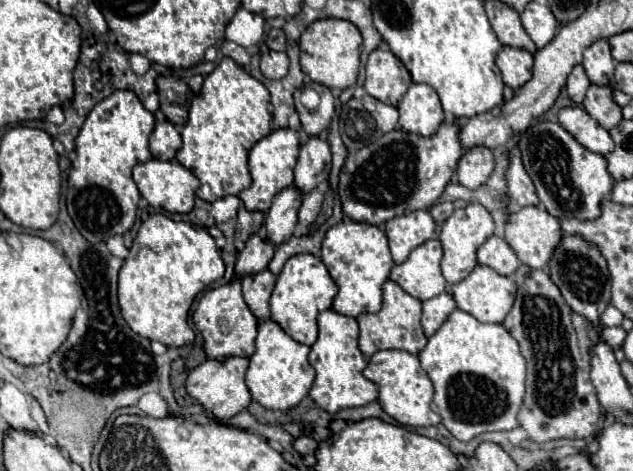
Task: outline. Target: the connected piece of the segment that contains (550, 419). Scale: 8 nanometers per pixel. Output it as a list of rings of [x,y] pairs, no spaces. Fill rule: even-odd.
[[[520,265],[514,273],[514,281],[518,293],[514,307],[504,319],[504,327],[520,343],[520,351],[528,365],[526,397],[518,421],[536,443],[562,437],[590,437],[598,431],[600,403],[590,379],[591,355],[588,349],[600,331],[590,327],[584,317],[570,311],[544,269]],[[534,375],[538,375],[538,379],[530,379]]]

